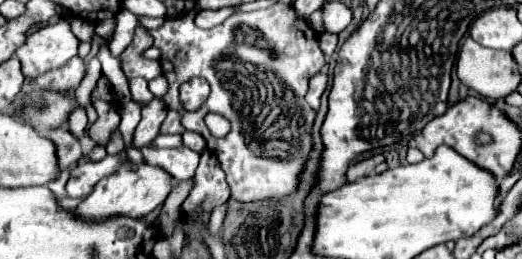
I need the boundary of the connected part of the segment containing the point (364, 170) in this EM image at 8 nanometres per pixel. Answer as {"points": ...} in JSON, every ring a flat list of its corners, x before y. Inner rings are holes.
{"points":[[379,153,379,155,371,155,371,157,367,157,367,159,363,159,363,161,359,161,359,163,355,163,355,165,349,167,349,171,347,171,347,179,349,179,349,181,357,181,359,177,365,177,365,175,373,173,375,165,379,165,379,163,383,163,383,161,385,161,385,157,383,157,381,153]]}

